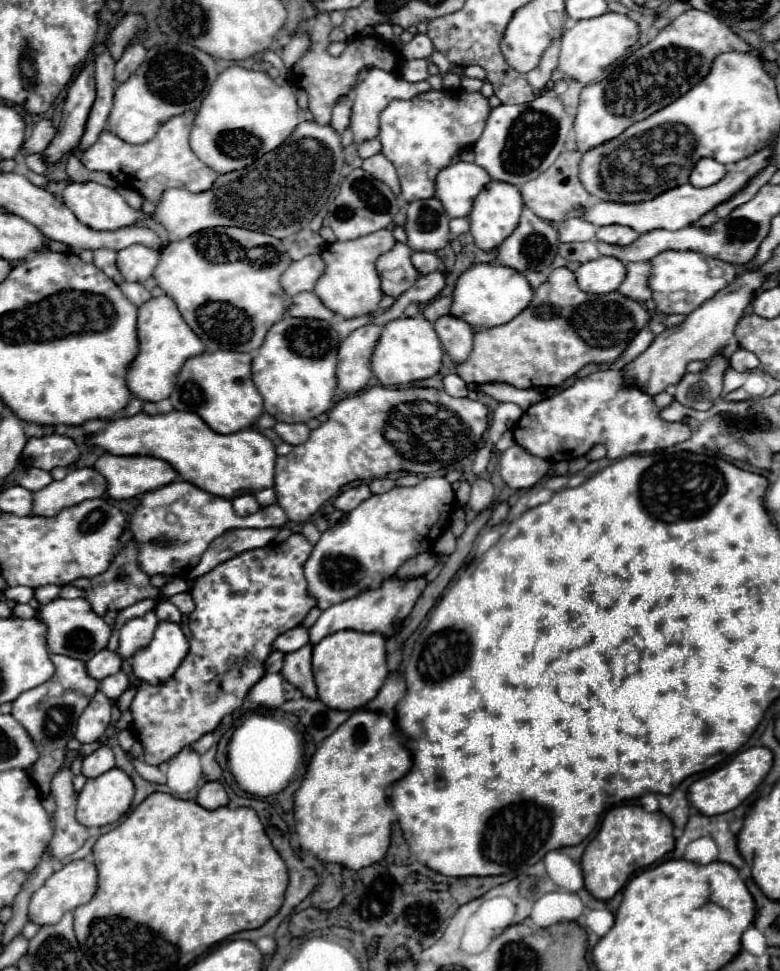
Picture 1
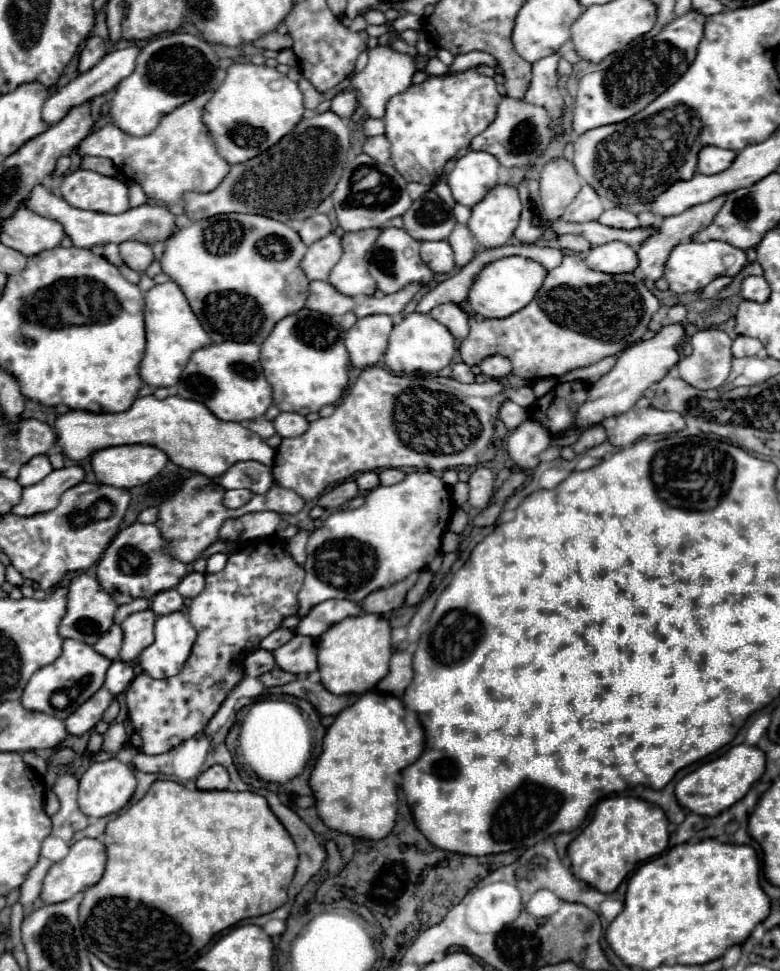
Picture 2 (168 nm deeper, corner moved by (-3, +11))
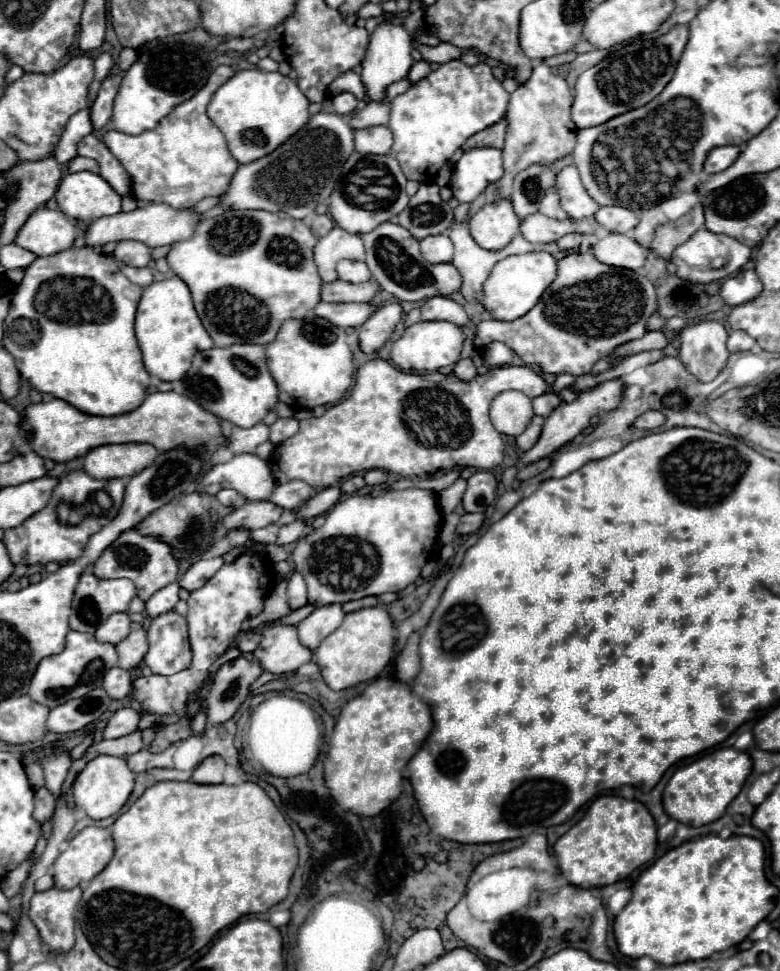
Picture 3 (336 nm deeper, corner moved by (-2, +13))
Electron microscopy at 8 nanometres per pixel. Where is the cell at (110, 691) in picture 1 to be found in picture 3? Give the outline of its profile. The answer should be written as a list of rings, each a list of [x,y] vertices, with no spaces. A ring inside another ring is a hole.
[[[111,668],[111,670],[105,674],[103,690],[105,690],[113,700],[121,700],[121,698],[129,696],[129,692],[131,692],[131,672],[127,672],[127,670],[123,670],[123,668]]]

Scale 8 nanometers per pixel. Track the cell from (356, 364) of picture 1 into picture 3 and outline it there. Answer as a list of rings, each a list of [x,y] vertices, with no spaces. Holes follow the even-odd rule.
[[[399,302],[379,306],[369,316],[369,320],[363,326],[359,326],[359,330],[357,330],[361,350],[371,354],[371,352],[377,352],[381,346],[385,346],[385,342],[389,340],[389,336],[395,330],[395,326],[399,324],[401,314],[403,314],[403,308]]]

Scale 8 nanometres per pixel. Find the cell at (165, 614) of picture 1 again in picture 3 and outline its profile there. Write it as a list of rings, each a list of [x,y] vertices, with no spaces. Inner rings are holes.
[[[173,582],[165,588],[161,588],[159,592],[155,592],[147,602],[145,602],[145,612],[155,618],[159,614],[165,614],[169,610],[175,608],[175,604],[179,602],[179,582]]]

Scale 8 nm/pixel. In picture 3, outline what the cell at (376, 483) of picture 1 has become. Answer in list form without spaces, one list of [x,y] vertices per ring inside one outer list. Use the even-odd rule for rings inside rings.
[[[351,476],[351,478],[347,478],[347,480],[339,486],[339,490],[341,490],[343,494],[355,494],[355,492],[359,492],[363,486],[365,486],[365,482],[363,482],[361,476]]]

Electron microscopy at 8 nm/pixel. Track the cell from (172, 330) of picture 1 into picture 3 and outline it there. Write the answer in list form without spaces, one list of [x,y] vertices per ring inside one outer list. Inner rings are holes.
[[[171,276],[143,288],[143,296],[139,300],[137,316],[135,316],[135,336],[143,352],[143,364],[147,372],[167,382],[181,380],[187,374],[195,352],[213,346],[211,336],[203,328],[193,308],[191,292],[179,276]]]

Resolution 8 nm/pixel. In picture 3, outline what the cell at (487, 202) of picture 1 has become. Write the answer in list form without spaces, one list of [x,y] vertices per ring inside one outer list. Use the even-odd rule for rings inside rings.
[[[497,200],[483,206],[471,220],[469,230],[473,240],[485,250],[505,248],[519,232],[519,218],[509,200]]]

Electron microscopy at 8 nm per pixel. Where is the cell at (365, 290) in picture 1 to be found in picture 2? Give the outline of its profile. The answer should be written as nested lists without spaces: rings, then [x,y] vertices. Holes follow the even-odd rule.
[[[380,228],[346,232],[342,236],[344,254],[328,276],[328,282],[336,290],[348,294],[350,298],[372,296],[376,292],[376,282],[366,268],[366,252],[372,248],[372,242],[376,242],[378,236]]]

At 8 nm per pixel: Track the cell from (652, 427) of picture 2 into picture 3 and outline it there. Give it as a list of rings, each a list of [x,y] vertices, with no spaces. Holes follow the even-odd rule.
[[[647,412],[647,414],[643,414],[639,420],[637,420],[637,428],[657,428],[659,424],[663,424],[663,414],[659,414],[659,412]]]

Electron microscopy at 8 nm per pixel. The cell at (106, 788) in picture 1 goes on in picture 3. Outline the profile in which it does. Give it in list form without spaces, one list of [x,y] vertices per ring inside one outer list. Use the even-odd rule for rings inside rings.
[[[95,756],[87,762],[87,766],[81,770],[81,774],[73,782],[73,800],[79,810],[83,810],[93,820],[103,820],[113,814],[117,814],[123,804],[127,802],[131,790],[133,790],[135,774],[129,770],[125,758],[115,756]]]

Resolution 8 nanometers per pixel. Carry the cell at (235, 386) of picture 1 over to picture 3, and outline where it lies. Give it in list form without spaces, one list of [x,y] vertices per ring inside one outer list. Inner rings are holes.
[[[233,344],[229,348],[211,348],[197,352],[183,378],[185,394],[201,408],[239,428],[259,424],[277,404],[277,384],[267,368],[265,348],[259,344]]]

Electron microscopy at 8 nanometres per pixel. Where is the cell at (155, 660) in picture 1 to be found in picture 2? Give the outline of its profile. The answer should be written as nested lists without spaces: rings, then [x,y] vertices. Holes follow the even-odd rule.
[[[172,612],[156,618],[156,640],[148,646],[138,662],[152,678],[170,678],[180,672],[196,642],[196,630],[182,612]]]

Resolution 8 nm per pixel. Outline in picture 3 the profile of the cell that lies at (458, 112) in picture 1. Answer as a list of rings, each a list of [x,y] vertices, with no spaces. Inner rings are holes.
[[[461,60],[445,62],[391,102],[389,128],[393,132],[393,146],[389,154],[399,160],[407,180],[417,180],[423,184],[433,182],[439,168],[445,162],[449,162],[455,150],[461,148],[469,136],[489,128],[491,124],[497,124],[505,116],[507,102],[509,102],[509,92],[505,92],[505,88],[491,74],[491,68],[485,62],[479,62],[477,66],[467,66]]]

